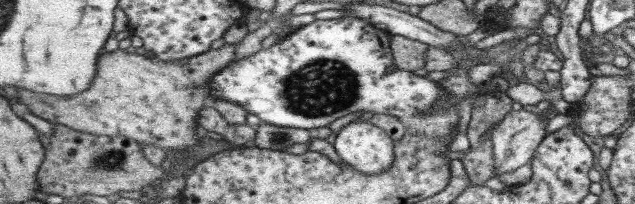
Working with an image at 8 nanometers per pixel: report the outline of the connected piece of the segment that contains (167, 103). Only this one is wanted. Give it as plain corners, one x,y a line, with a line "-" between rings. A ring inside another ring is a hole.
226,43
218,49
210,49
196,56
172,61
164,61
158,57
147,58
142,54
124,52
124,49
120,49
118,52
104,52
98,56
94,86
90,84
88,90
58,100
58,96
36,94
36,92
22,88
22,90
18,90
18,100
24,102
34,116
51,123
62,124
68,129
102,136
126,136
140,144
150,143
166,150
177,150
184,153
188,151
187,148
199,142
196,139
198,127
195,124
196,115
200,109
207,106
209,101
209,92
206,92
207,83
218,72
218,69
227,66
234,59
236,48
238,48
238,44

